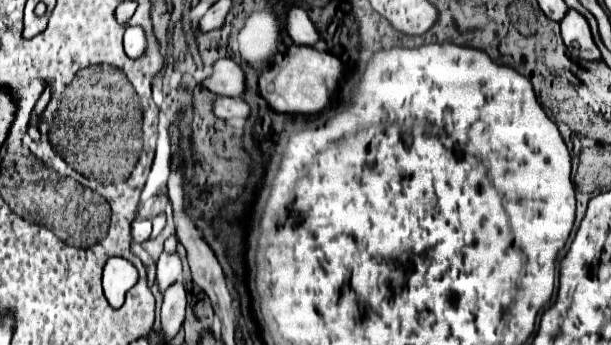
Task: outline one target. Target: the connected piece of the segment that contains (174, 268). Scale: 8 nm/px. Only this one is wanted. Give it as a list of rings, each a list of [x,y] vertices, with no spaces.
[[[162,254],[160,260],[156,262],[156,284],[158,290],[164,292],[166,288],[170,288],[174,282],[178,282],[182,276],[182,264],[178,260],[178,254]]]

